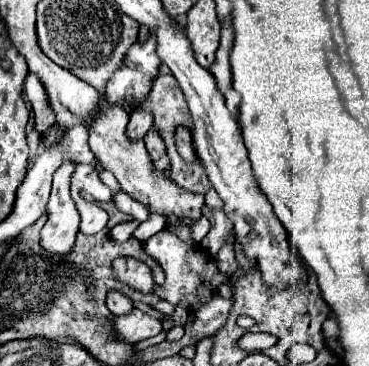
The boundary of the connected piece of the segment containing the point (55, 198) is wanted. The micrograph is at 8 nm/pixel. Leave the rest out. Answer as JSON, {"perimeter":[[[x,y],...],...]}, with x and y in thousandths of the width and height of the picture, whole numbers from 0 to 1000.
{"perimeter":[[[176,445],[144,478],[144,522],[127,555],[127,609],[111,626],[106,669],[144,697],[182,697],[203,669],[214,631],[214,582],[187,533],[187,489],[203,451]]]}

